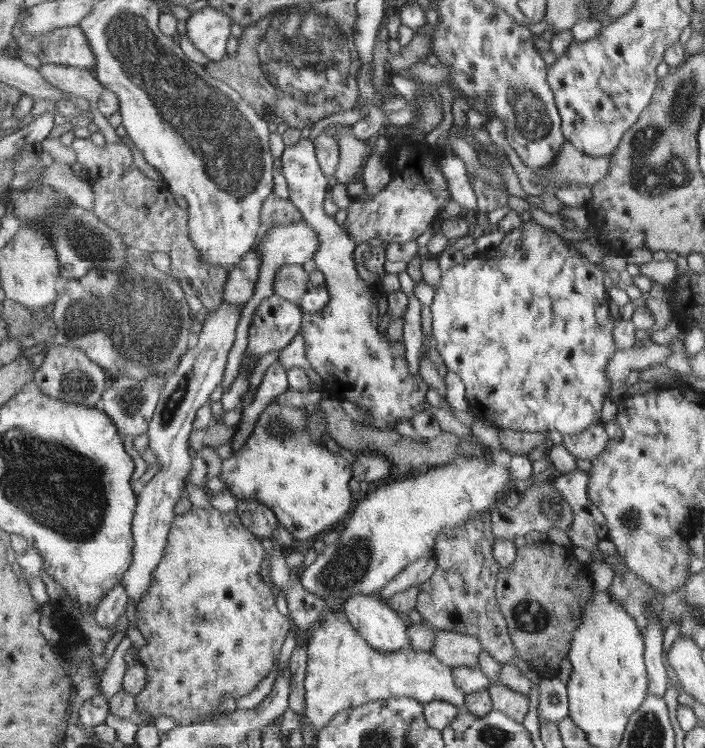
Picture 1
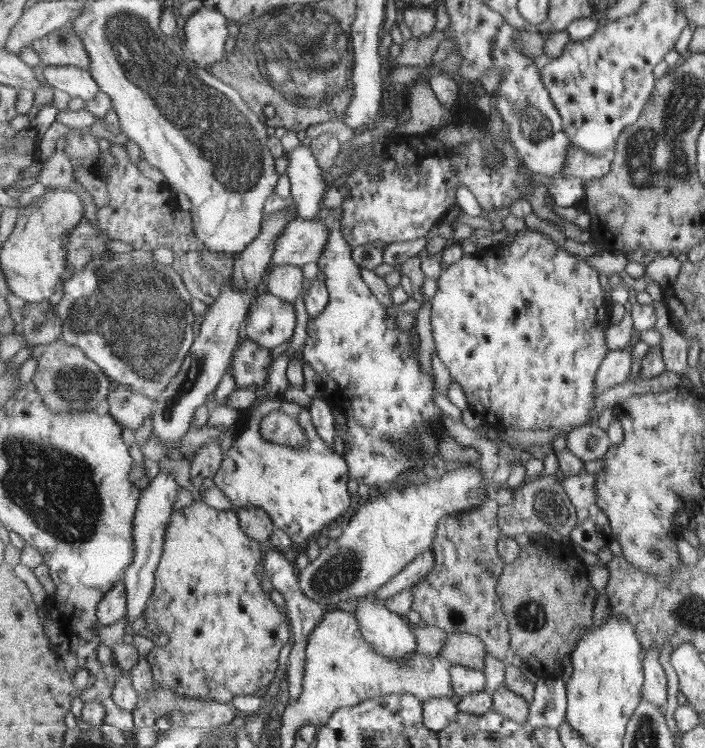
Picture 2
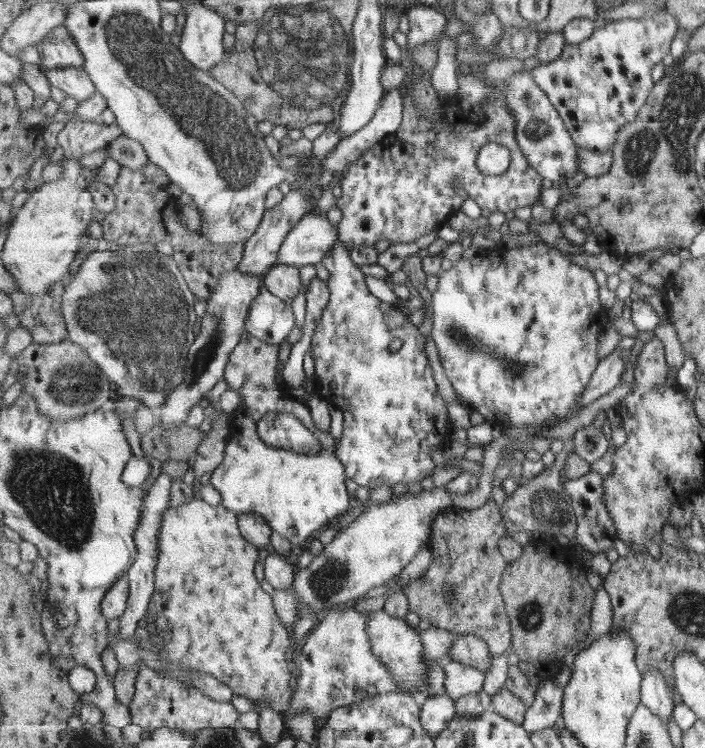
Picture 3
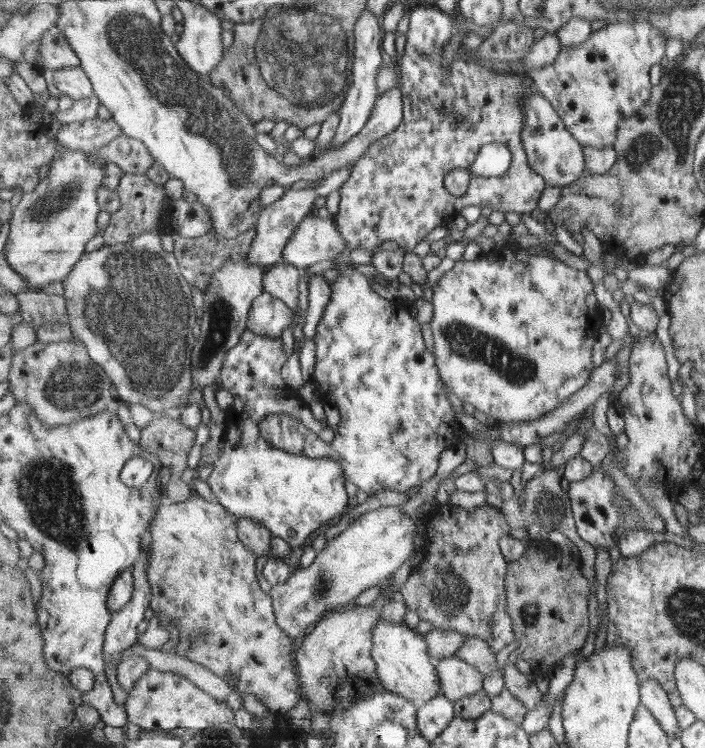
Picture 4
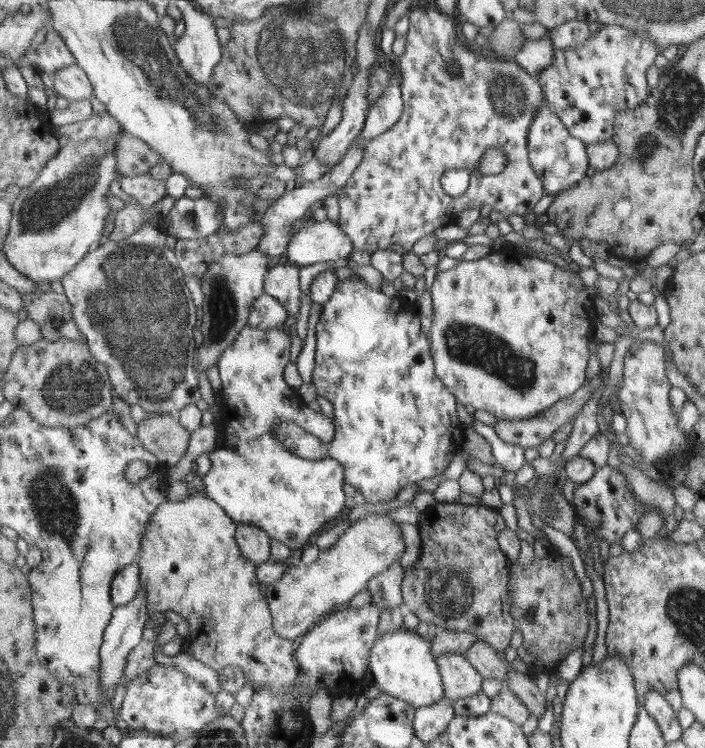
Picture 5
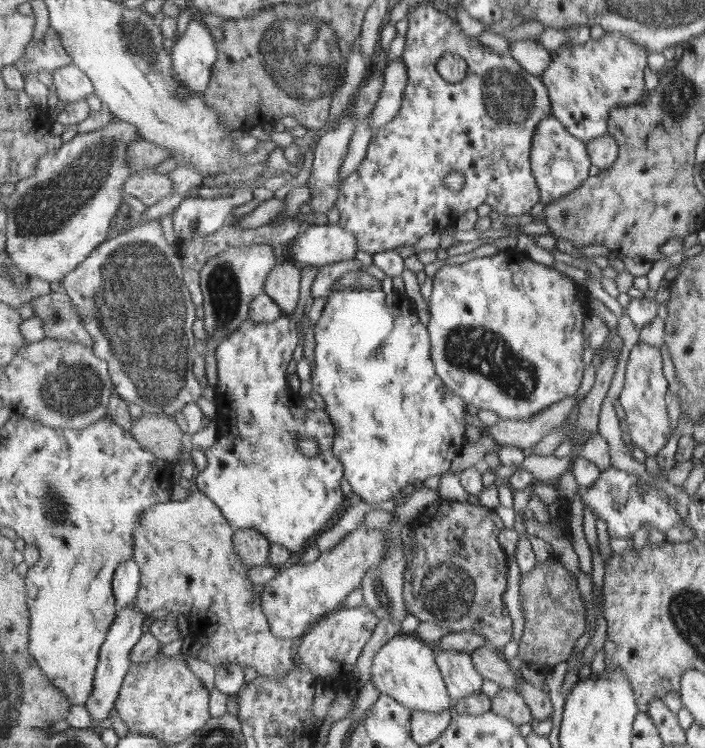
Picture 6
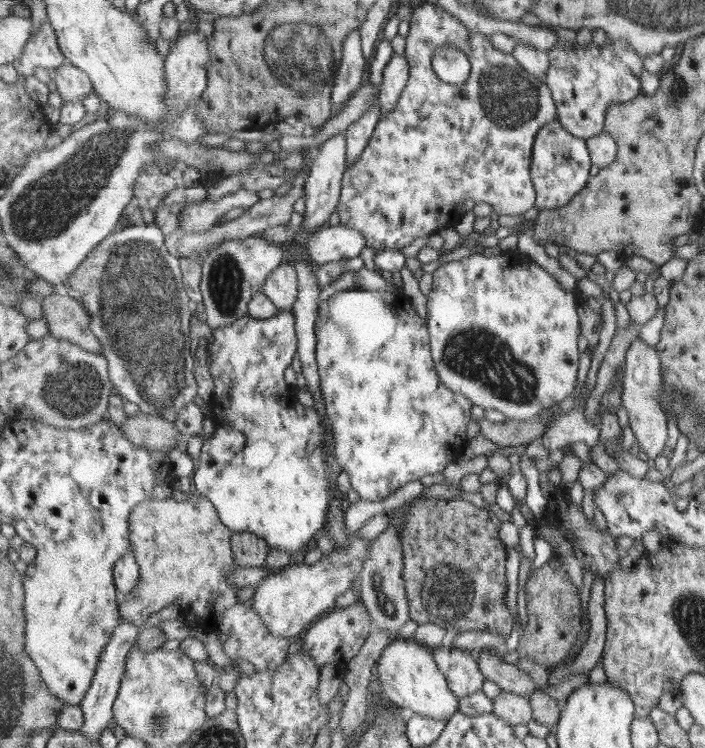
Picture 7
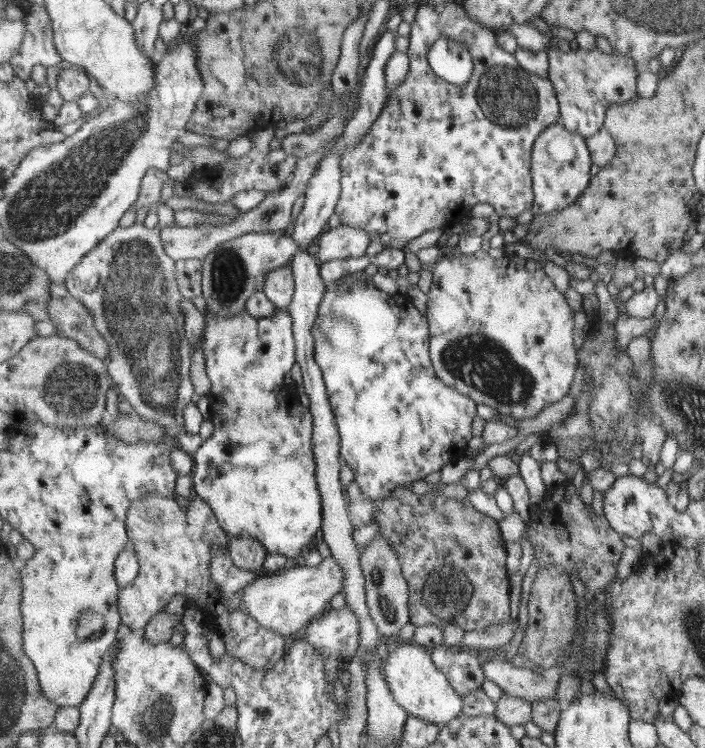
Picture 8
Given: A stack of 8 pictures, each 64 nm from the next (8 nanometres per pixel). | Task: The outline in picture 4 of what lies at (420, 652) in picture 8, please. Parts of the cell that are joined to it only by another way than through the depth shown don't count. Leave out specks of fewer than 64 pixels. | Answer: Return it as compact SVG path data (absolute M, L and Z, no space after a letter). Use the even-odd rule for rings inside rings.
M383 619L373 631L373 656L385 691L409 698L417 706L442 695L442 684L436 661L430 656L425 636L404 623Z

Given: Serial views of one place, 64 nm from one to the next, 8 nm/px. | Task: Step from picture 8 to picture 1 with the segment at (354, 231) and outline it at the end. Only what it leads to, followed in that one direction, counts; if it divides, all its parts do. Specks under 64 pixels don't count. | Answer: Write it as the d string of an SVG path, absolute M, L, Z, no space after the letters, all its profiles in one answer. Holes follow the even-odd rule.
M306 221L291 225L280 225L269 229L262 238L260 238L261 244L259 244L259 251L261 251L261 276L256 286L256 293L253 298L244 304L241 308L241 320L239 320L239 326L237 326L237 332L235 332L235 344L229 352L229 358L227 358L227 366L225 366L225 378L221 380L223 387L223 393L228 390L230 384L232 384L236 377L243 356L247 347L247 334L249 334L249 328L254 321L255 312L259 308L259 305L270 296L275 295L275 277L279 270L286 265L305 264L307 260L314 260L317 249L319 248L319 235L315 233L315 229L311 227Z

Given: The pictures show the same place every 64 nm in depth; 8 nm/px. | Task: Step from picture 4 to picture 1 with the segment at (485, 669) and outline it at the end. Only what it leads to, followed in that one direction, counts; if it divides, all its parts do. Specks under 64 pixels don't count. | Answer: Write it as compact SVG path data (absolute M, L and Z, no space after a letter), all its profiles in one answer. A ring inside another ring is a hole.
M438 630L432 653L450 667L478 666L484 646L479 638L455 631Z

